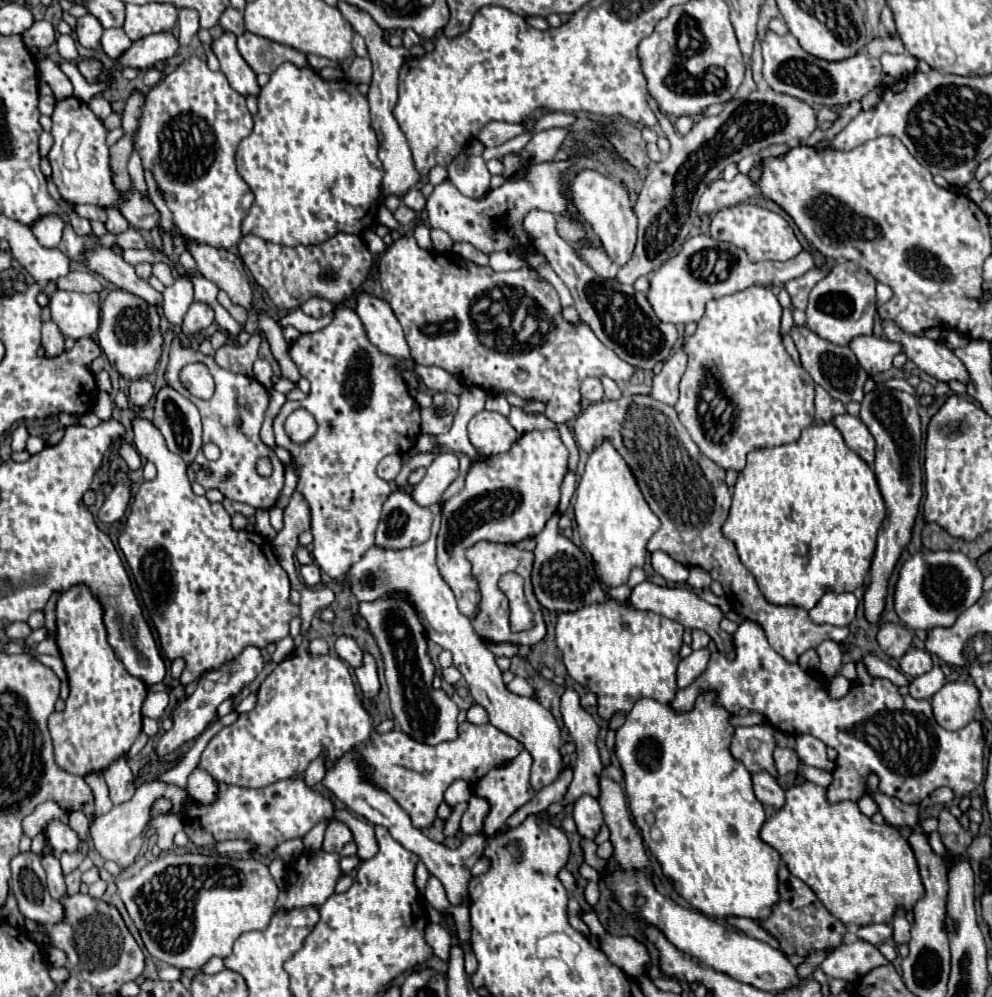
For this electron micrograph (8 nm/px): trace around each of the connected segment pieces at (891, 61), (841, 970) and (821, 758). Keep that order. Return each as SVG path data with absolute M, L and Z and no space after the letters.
M886 53L886 55L880 57L880 63L882 63L884 73L890 73L896 79L904 79L910 73L916 71L916 63L918 61L910 53L902 53L902 55L890 55L890 53Z
M856 939L852 943L844 943L838 949L834 949L826 961L820 965L820 969L828 977L844 979L844 981L858 981L864 977L870 969L886 965L886 957L878 951L876 945Z
M798 735L796 737L796 753L800 757L802 763L824 769L824 771L832 771L834 769L834 761L830 761L826 757L826 745L812 737L812 735Z

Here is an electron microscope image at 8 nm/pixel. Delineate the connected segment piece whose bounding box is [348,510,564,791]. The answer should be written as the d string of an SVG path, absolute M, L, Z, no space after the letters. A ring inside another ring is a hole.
M441 510L434 517L430 538L418 547L410 547L404 551L384 551L382 547L368 549L366 555L358 563L354 563L348 573L350 589L358 597L358 601L372 601L392 591L408 593L408 599L416 607L420 623L424 621L422 625L428 633L428 639L436 641L442 649L448 649L454 655L454 667L462 673L472 699L478 705L486 707L490 723L500 731L512 735L514 739L520 739L526 751L534 757L530 785L534 791L540 791L542 787L552 783L552 779L556 779L556 775L560 775L564 767L560 757L562 741L558 723L552 717L552 713L544 709L536 699L520 697L506 689L500 677L500 669L496 665L496 657L484 645L484 641L476 637L468 617L458 611L456 597L452 589L446 585L446 581L440 577L436 567L436 540L440 522Z

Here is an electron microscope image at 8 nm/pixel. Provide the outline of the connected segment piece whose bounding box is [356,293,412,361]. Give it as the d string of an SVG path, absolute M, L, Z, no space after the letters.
M360 293L356 313L362 325L366 327L366 333L372 345L376 345L382 353L394 359L404 359L404 361L412 359L410 347L404 339L404 331L386 301L370 293Z

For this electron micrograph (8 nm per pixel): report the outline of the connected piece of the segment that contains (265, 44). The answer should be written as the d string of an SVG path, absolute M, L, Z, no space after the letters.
M246 31L244 35L238 37L238 51L256 73L270 75L286 61L294 63L298 69L310 67L304 53L292 51L292 47L284 47L280 43L272 43L270 39L252 35L250 31Z

